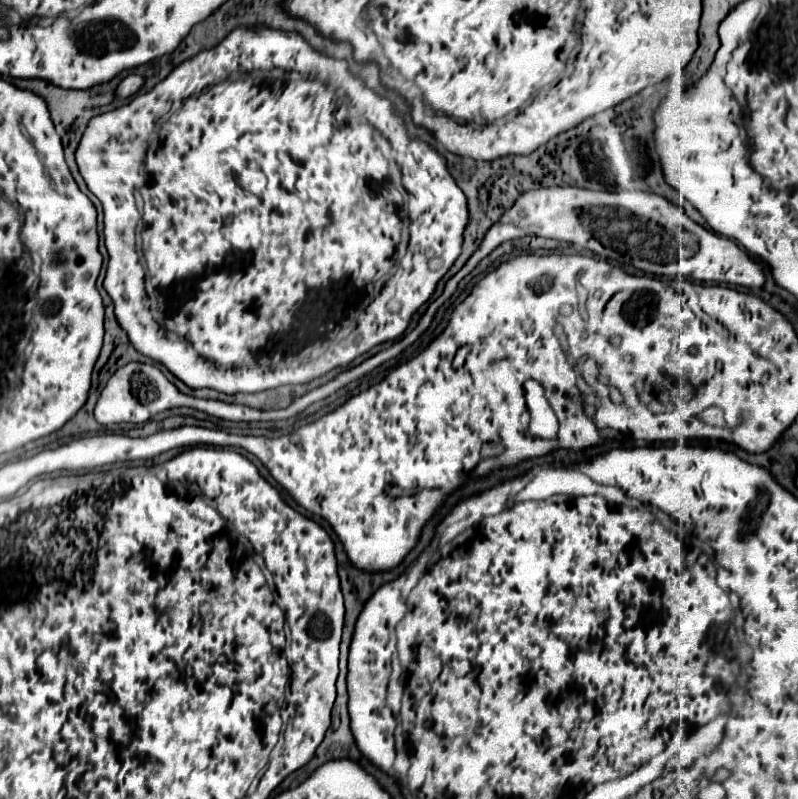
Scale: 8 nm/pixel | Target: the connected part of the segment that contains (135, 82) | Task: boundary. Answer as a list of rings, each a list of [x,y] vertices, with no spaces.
[[[132,74],[132,76],[128,76],[128,78],[124,78],[124,80],[120,82],[120,86],[118,86],[118,96],[120,96],[120,98],[130,98],[130,96],[138,94],[142,86],[144,86],[144,78],[138,76],[138,74]]]

